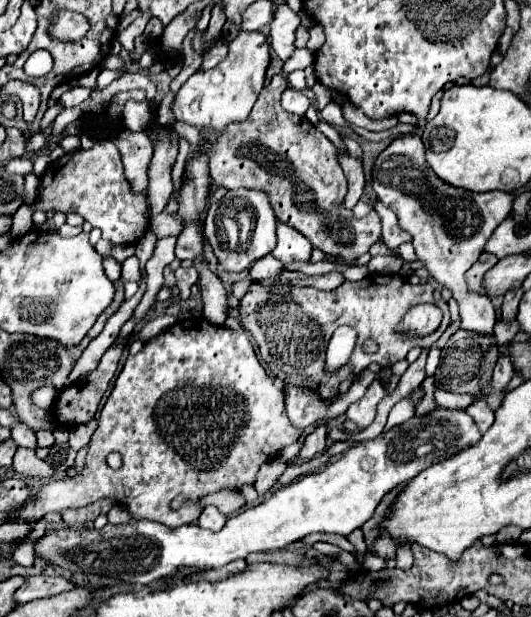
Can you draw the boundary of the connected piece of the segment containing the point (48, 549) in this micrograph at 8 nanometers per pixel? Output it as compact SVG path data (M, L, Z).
M437 408L431 414L425 416L413 416L405 424L393 426L385 438L375 438L361 442L353 448L349 448L339 460L331 462L323 470L315 474L307 474L297 482L291 482L287 486L275 488L269 498L259 502L257 506L251 506L227 520L227 524L219 532L205 530L197 524L185 524L179 528L169 528L163 526L161 522L151 522L151 520L131 520L127 524L107 524L101 530L99 528L59 528L59 530L47 530L41 538L33 542L35 554L51 564L57 564L61 568L67 568L73 572L73 568L79 568L85 574L99 574L99 576L109 576L117 578L129 584L151 584L159 578L171 576L177 572L177 568L223 568L225 564L247 558L253 552L271 552L271 550L281 550L289 546L295 540L305 538L311 532L329 532L329 534L339 534L339 536L349 536L355 528L361 528L375 512L377 504L381 498L393 490L395 486L409 482L415 478L421 470L429 468L435 462L441 462L459 450L465 450L473 444L477 444L481 438L481 432L475 428L475 422L469 414L463 410L447 410L447 408Z

